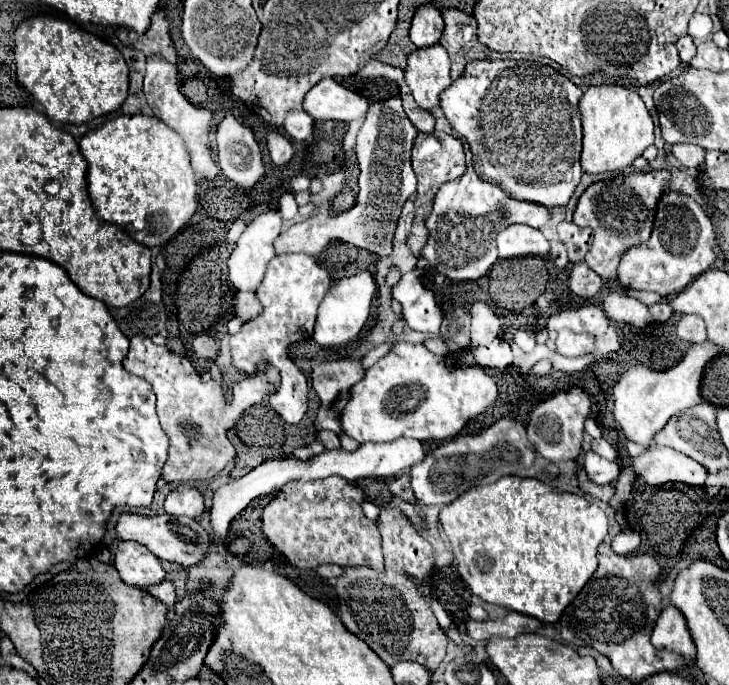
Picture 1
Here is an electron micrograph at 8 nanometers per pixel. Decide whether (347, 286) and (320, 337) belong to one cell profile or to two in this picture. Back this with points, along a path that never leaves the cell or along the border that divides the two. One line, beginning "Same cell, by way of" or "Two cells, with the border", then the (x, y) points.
Same cell, by way of (338, 312)

